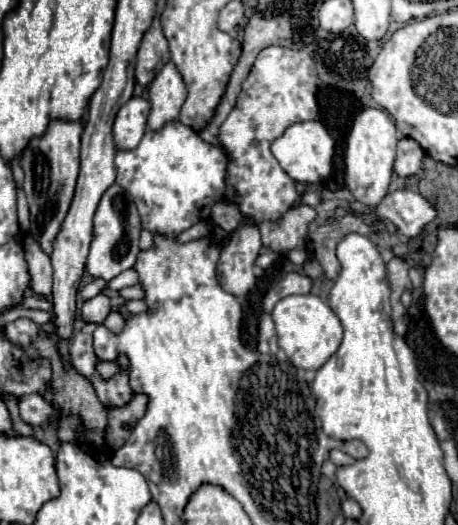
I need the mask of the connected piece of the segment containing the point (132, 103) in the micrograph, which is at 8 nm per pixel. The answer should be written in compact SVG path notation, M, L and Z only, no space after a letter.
M131 97L119 111L113 123L113 141L119 151L129 151L137 147L141 135L145 133L145 121L149 115L149 101L141 97Z

